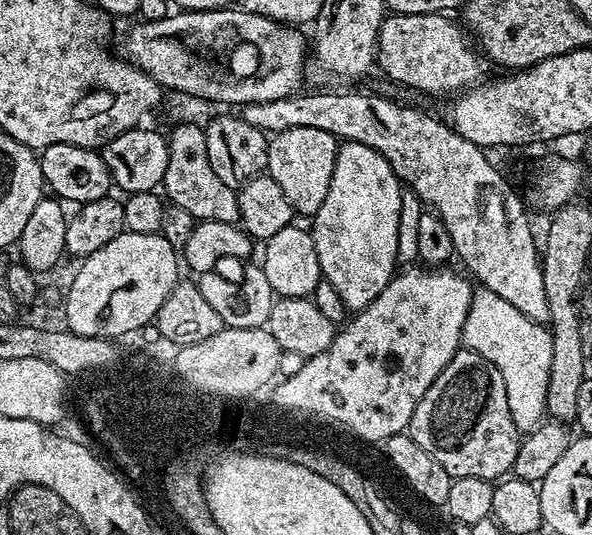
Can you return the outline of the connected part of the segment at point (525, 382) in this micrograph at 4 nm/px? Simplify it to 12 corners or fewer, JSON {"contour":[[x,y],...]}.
{"contour":[[473,292],[461,342],[503,373],[518,432],[546,418],[552,337]]}

